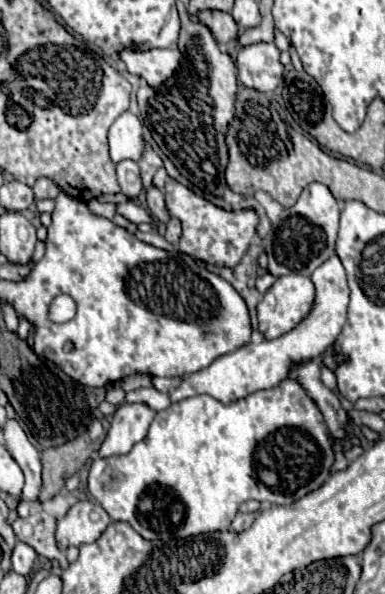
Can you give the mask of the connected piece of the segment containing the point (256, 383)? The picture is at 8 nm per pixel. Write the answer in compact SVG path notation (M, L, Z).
M333 255L321 267L317 267L311 275L311 281L315 285L315 301L313 301L309 315L295 329L291 329L289 333L285 333L273 341L267 341L262 333L253 330L249 345L215 359L207 369L201 369L189 377L183 377L181 385L169 393L171 403L207 393L207 395L215 397L217 401L229 405L229 403L239 401L259 389L271 389L271 387L279 385L279 381L285 381L289 377L289 371L293 371L295 367L323 357L323 353L337 339L337 335L347 319L349 287L347 287L345 269L343 269L339 257Z

